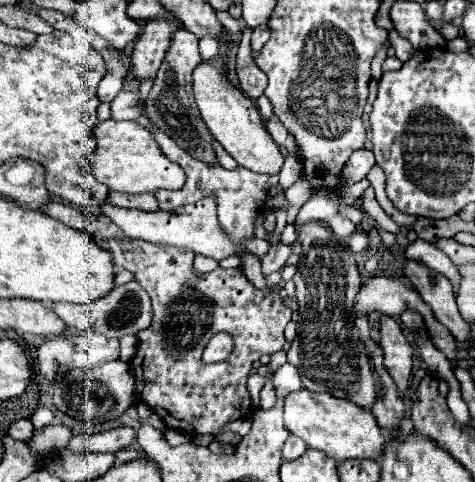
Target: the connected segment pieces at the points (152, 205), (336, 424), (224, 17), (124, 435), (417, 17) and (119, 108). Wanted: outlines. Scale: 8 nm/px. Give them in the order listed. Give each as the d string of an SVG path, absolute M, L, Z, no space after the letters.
M139 193L139 195L123 195L123 207L141 209L141 211L155 211L159 209L157 199L153 193Z
M299 389L285 399L285 427L289 433L301 437L309 447L341 461L347 459L379 459L387 445L387 437L377 425L373 413L351 401L335 399L329 393L311 393Z
M216 11L217 19L232 33L241 32L245 23L232 18L227 11Z
M119 427L119 429L111 429L111 431L103 431L97 435L77 435L71 437L67 451L111 451L117 453L123 447L129 447L135 439L135 429L131 427Z
M395 1L391 9L395 31L405 37L417 51L429 47L445 47L445 39L435 31L423 7L415 1Z
M121 91L111 101L111 119L139 119L143 115L143 103L141 95L133 91Z

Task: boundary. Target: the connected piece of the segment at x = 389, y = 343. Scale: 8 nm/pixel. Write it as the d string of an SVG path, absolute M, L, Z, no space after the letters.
M387 315L381 317L379 335L381 335L381 349L383 349L383 365L387 365L387 371L391 373L397 391L403 397L413 369L413 349L393 317Z

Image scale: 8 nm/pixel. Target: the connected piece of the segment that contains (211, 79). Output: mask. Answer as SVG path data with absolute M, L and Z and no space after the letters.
M201 63L193 71L193 93L205 125L241 167L265 175L275 175L281 171L283 151L279 149L279 145L275 145L273 137L267 133L255 101L243 95L239 89L231 85L231 81L223 77L219 63Z

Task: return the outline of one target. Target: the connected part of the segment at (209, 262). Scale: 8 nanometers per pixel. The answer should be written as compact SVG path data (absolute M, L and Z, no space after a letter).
M195 255L195 261L193 261L193 271L195 271L197 275L203 275L203 273L207 273L207 271L213 271L217 265L219 265L219 263L215 263L215 261L213 261L213 259L209 259L209 257Z

